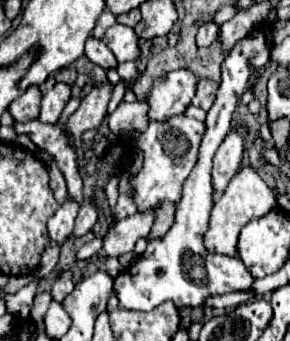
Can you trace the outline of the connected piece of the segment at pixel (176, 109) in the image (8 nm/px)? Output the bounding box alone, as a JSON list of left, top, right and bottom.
[148,69,198,121]

